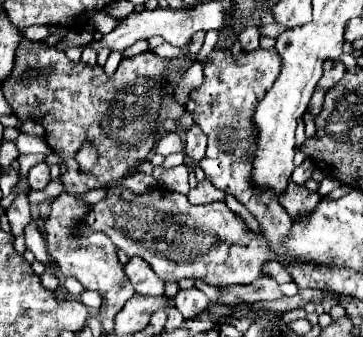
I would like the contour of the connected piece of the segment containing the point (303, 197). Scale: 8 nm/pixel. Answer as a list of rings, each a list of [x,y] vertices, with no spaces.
[[[289,180],[289,190],[285,190],[285,194],[281,194],[279,204],[287,210],[287,214],[291,218],[297,218],[297,216],[309,214],[319,204],[319,200],[321,200],[319,194]]]

